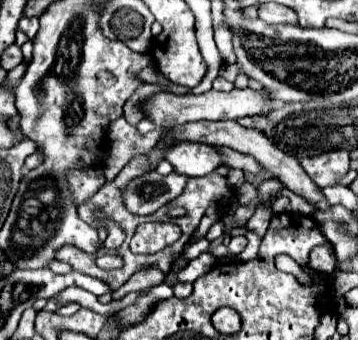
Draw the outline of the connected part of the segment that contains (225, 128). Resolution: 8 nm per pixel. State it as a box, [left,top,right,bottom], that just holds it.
[147,121,329,209]

